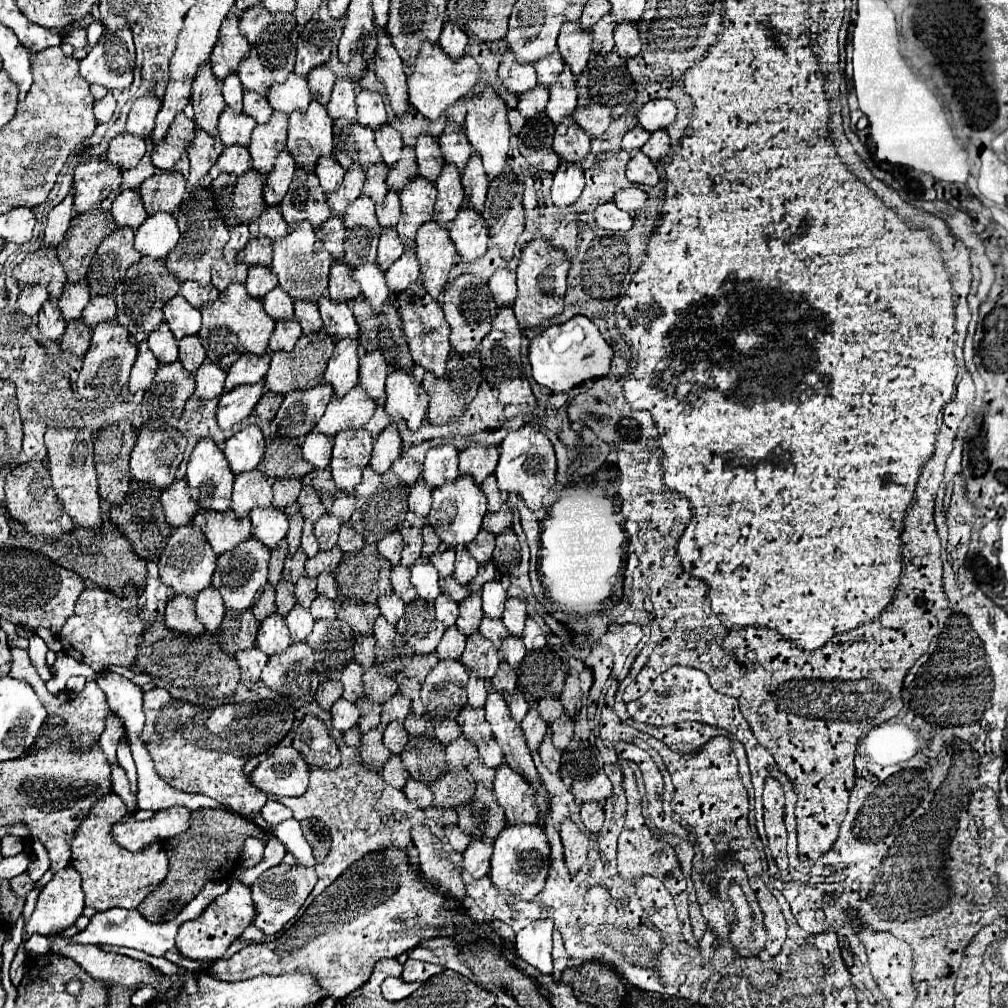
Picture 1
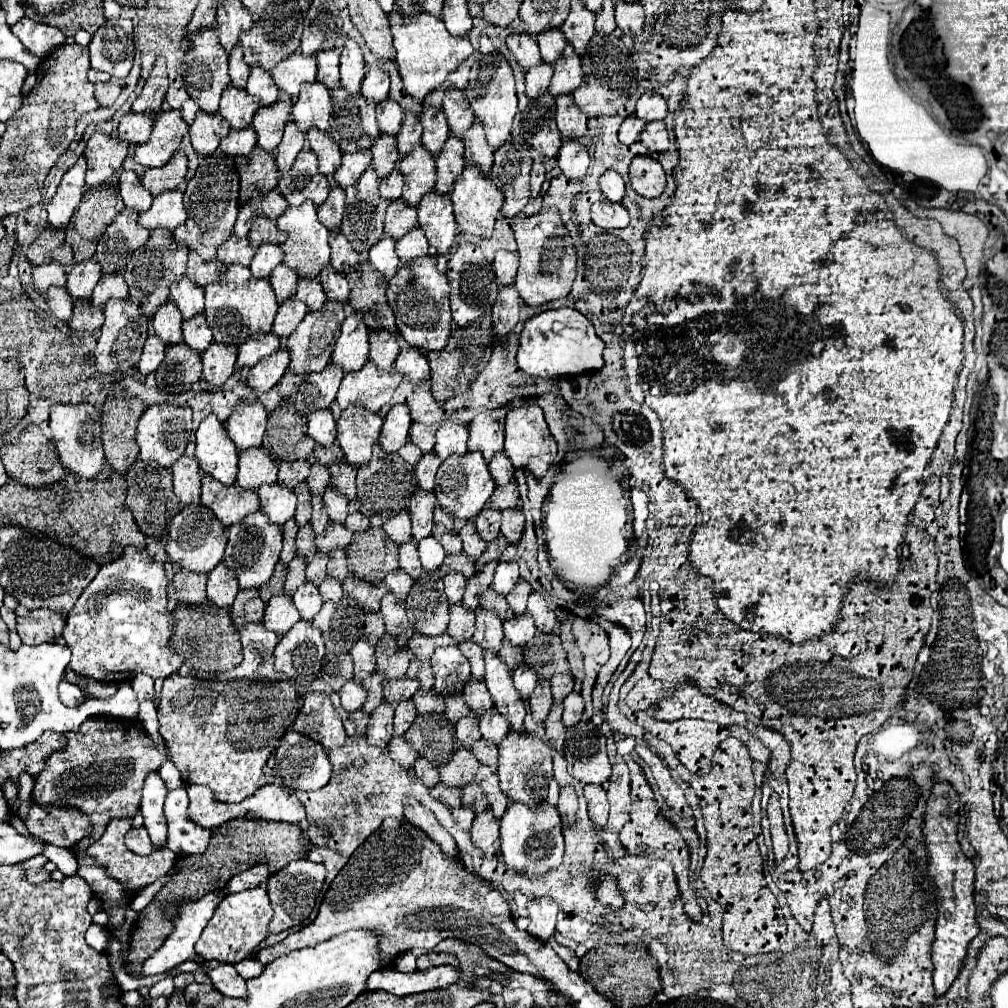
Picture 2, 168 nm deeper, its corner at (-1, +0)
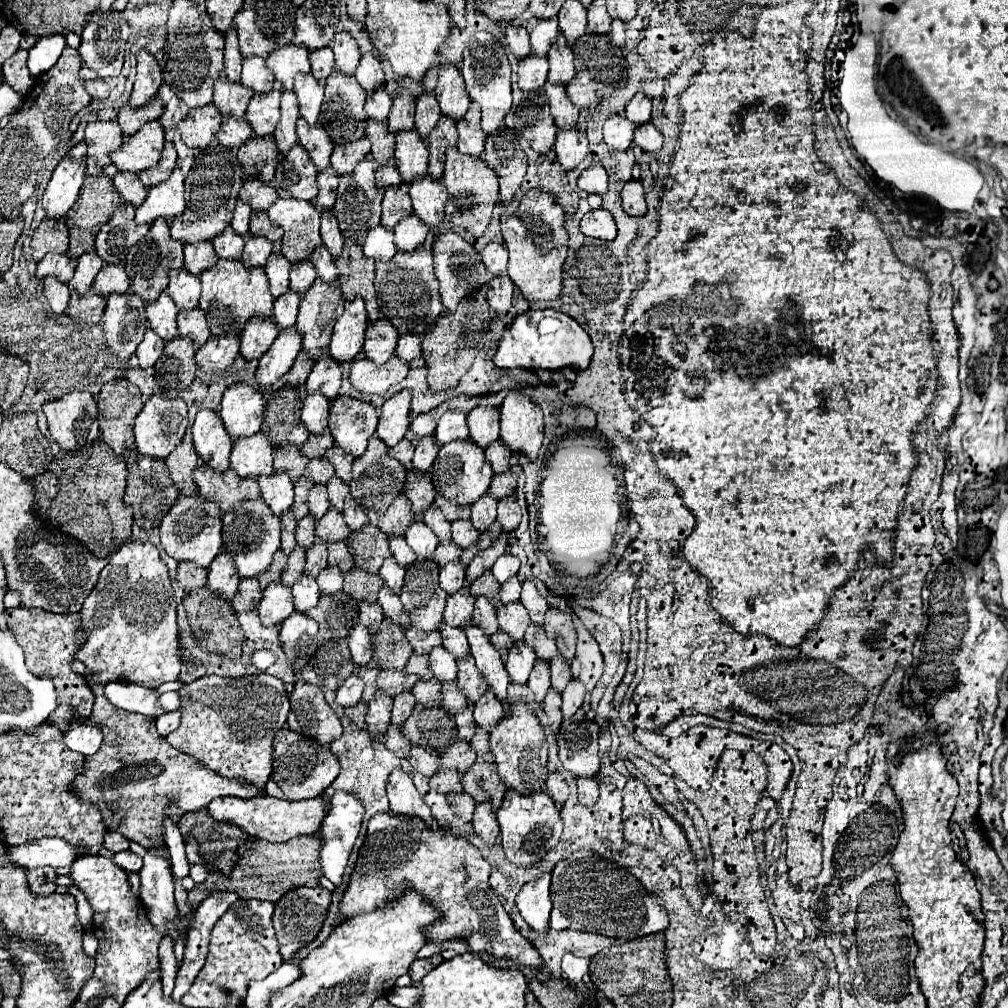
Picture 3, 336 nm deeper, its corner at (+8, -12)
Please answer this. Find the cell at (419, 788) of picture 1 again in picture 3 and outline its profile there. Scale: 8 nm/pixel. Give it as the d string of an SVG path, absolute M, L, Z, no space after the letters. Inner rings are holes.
M413 745L411 747L411 755L409 755L409 763L411 767L423 775L425 779L431 779L437 771L439 771L439 763L437 763L439 755L435 751L429 751L429 749L423 749L423 747L417 747Z

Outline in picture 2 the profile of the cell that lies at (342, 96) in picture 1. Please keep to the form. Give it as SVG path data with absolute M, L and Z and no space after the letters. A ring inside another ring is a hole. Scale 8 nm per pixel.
M348 39L342 47L340 55L340 83L346 87L352 95L360 89L360 83L364 79L364 55L362 49L354 39Z

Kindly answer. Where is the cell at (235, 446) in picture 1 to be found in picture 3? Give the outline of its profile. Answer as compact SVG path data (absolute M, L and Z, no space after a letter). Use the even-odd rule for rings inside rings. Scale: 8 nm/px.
M231 385L223 393L221 419L233 441L243 437L253 437L261 429L265 399L257 387L251 385Z

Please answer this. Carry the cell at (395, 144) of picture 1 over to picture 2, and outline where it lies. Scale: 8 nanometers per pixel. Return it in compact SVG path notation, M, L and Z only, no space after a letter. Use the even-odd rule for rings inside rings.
M384 99L382 103L376 105L376 115L378 115L378 125L382 133L388 135L398 135L400 131L400 123L404 117L404 111L400 109L400 105L394 99Z

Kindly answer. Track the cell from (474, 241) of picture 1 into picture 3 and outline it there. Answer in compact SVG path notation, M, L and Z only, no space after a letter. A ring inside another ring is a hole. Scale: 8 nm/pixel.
M449 147L449 155L445 161L445 173L443 173L441 181L447 187L447 193L451 195L445 205L445 213L451 221L451 225L461 235L465 235L469 239L479 239L491 221L493 207L497 205L497 195L499 195L497 175L487 167L487 163L483 159L473 159L469 155L461 155L455 147Z

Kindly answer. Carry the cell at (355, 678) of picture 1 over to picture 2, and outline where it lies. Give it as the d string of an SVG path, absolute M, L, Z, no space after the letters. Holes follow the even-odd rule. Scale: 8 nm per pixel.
M358 639L356 645L352 647L352 657L354 657L354 681L366 679L374 671L374 645L368 643L368 639Z

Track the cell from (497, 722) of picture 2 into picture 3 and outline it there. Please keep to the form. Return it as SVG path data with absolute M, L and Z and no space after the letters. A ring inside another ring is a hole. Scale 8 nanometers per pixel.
M487 691L475 703L475 723L477 723L477 727L485 729L487 733L491 733L493 727L499 725L503 715L505 715L505 709L501 707L501 703L497 703L497 699L495 699L495 695L491 691Z

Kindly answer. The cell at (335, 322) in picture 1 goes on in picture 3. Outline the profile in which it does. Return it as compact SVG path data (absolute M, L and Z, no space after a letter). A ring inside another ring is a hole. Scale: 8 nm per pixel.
M321 245L317 251L313 251L313 259L311 259L317 277L325 283L335 283L337 281L337 269L335 269L335 261L329 255L329 251Z

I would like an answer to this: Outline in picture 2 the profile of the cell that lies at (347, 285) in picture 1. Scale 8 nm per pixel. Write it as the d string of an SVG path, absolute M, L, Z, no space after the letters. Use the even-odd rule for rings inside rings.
M330 231L330 247L332 247L332 265L336 267L336 271L344 273L344 267L356 267L362 259L360 253L356 253L352 249L352 245L348 243L348 239L342 235L342 231Z

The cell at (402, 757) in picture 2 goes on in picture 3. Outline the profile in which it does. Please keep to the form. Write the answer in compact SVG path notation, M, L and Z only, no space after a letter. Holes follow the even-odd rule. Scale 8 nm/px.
M389 725L387 733L385 733L385 747L391 753L395 753L397 757L407 757L409 755L409 749L411 749L411 743L403 737L403 733L401 733L399 727Z

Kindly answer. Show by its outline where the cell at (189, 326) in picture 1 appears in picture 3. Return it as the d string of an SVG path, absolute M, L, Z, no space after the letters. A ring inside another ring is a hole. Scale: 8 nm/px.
M185 269L171 271L167 295L175 301L177 309L195 309L199 303L199 291L201 291L199 277L189 275Z

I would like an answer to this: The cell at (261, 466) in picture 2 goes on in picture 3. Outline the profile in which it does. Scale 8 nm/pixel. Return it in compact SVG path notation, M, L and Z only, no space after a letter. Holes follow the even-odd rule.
M257 433L253 439L241 439L241 443L235 443L231 451L231 469L243 479L273 475L273 445L269 439Z

